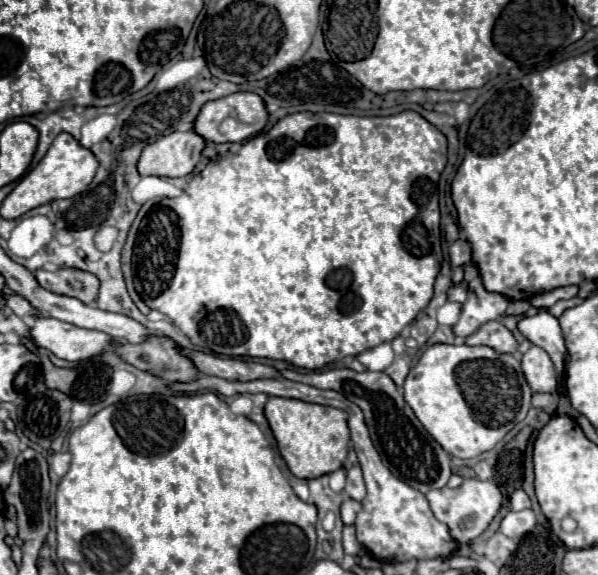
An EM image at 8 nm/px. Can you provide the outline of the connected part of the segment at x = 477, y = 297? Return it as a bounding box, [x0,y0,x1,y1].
[453,276,509,338]

